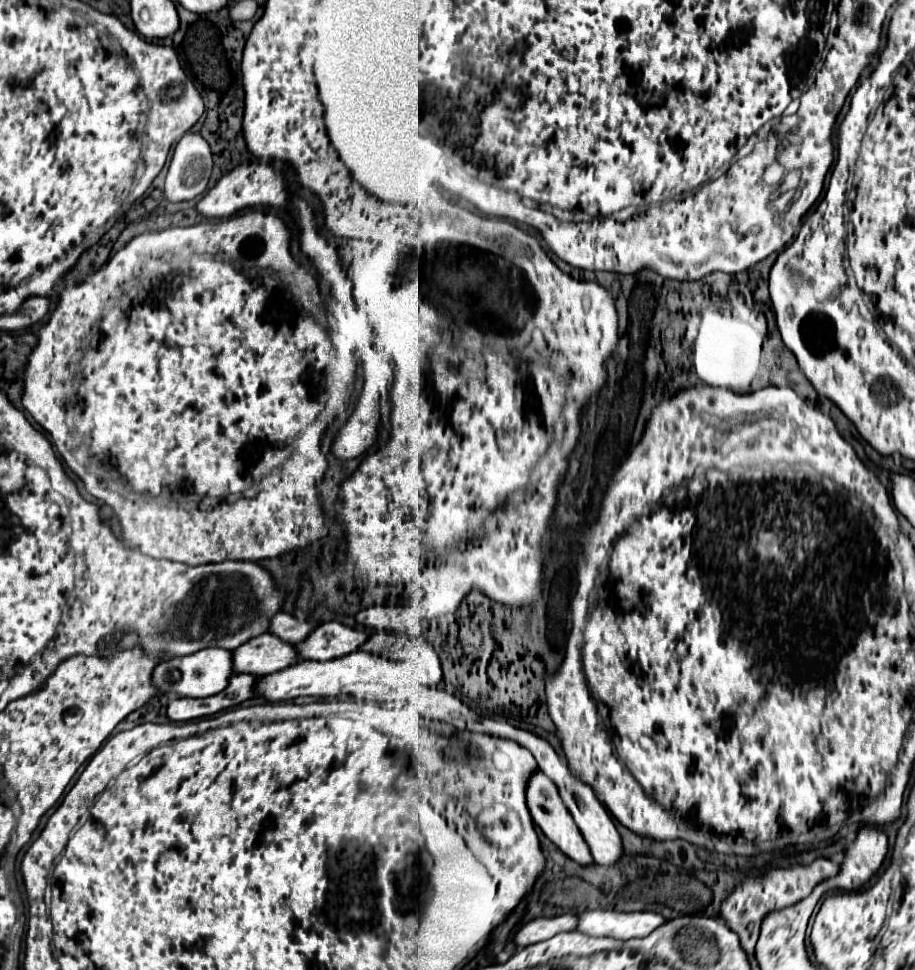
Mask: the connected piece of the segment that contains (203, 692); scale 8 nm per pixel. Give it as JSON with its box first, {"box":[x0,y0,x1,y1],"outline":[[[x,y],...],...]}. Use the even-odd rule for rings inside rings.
{"box":[154,648,234,698],"outline":[[[206,648],[188,656],[176,656],[164,660],[154,670],[154,686],[162,690],[168,698],[204,698],[222,692],[228,686],[230,676],[234,676],[234,654],[224,648]]]}

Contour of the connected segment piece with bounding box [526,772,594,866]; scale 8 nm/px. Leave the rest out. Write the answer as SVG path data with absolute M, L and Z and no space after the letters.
M542 772L532 774L528 780L528 788L526 788L526 800L528 800L528 810L534 818L534 822L540 826L540 830L546 834L546 838L550 838L574 862L578 862L582 866L594 864L594 858L590 854L590 848L586 846L586 840L582 838L582 834L578 834L578 826L574 826L570 812L566 810L562 798L558 796L558 788L554 786L554 782L550 782L550 778L546 778Z

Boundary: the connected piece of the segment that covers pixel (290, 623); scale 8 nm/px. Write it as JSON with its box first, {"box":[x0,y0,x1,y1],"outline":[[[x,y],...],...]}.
{"box":[270,612,318,642],"outline":[[[280,612],[272,618],[270,624],[270,632],[276,634],[278,638],[286,640],[286,642],[302,642],[302,638],[306,638],[306,634],[310,634],[310,630],[314,630],[314,626],[318,626],[316,622],[300,622],[298,618],[294,618],[288,612]]]}

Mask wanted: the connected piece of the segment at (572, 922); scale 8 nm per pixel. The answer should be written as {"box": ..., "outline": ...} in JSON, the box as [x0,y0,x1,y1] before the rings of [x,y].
{"box":[514,914,578,948],"outline":[[[562,914],[556,918],[536,918],[532,922],[528,922],[514,938],[514,942],[524,948],[530,946],[534,942],[552,938],[554,934],[566,932],[566,930],[576,930],[578,926],[578,916],[576,914]]]}

